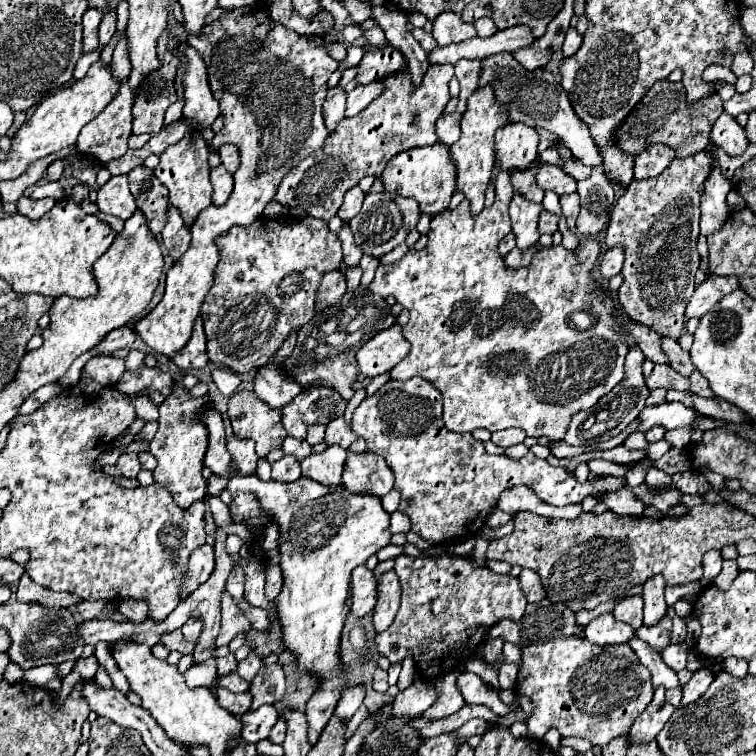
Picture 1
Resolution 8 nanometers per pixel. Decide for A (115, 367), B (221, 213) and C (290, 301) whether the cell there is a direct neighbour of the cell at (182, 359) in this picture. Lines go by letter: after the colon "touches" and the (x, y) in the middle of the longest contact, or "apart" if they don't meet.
A: apart
B: touches (188, 338)
C: touches (206, 340)

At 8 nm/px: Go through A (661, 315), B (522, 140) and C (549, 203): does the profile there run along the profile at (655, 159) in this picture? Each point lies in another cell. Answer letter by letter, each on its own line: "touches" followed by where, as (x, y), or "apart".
A: touches (656, 174)
B: apart
C: apart

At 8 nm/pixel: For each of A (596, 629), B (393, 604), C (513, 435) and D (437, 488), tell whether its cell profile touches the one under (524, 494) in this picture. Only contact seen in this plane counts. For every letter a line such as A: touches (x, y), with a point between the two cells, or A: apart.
A: apart
B: apart
C: apart
D: touches (536, 495)

